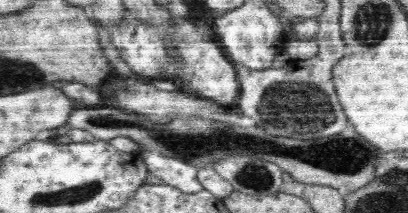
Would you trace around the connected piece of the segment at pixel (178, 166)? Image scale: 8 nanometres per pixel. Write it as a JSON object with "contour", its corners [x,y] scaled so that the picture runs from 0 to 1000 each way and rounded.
{"contour":[[[370,709],[348,714],[346,742],[355,784],[402,859],[429,873],[456,911],[475,911],[498,887],[495,859],[483,840],[488,793],[471,765]]]}

